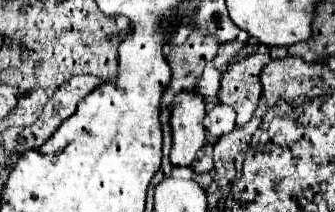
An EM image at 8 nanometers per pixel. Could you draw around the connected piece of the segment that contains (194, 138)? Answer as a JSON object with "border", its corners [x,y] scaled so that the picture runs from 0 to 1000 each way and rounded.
{"border":[[[582,434],[528,443],[510,519],[510,613],[516,783],[570,783],[594,698],[612,679],[612,481]]]}

